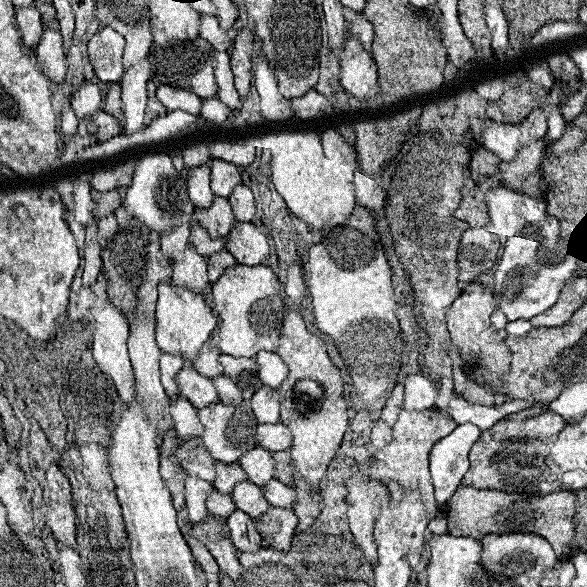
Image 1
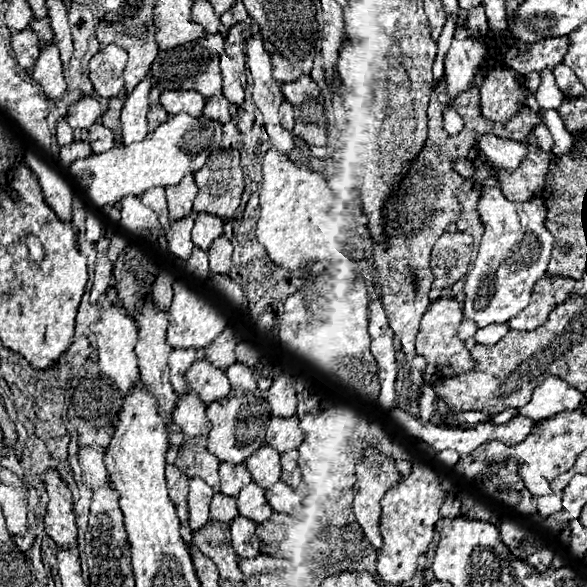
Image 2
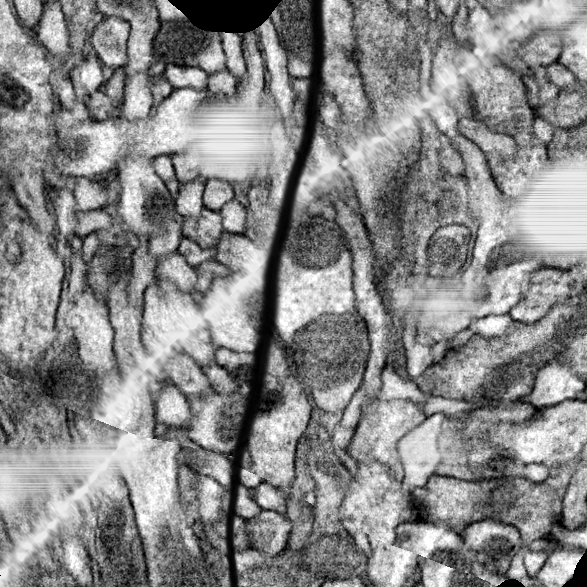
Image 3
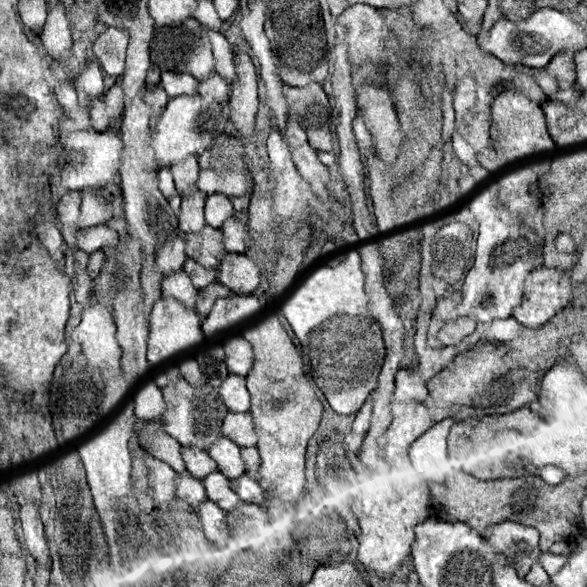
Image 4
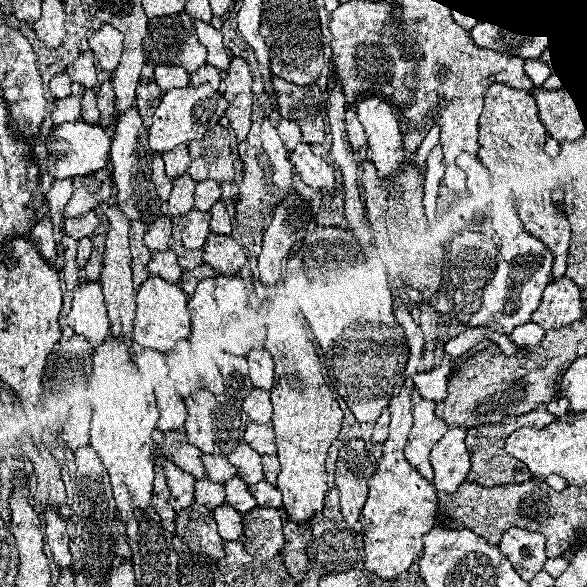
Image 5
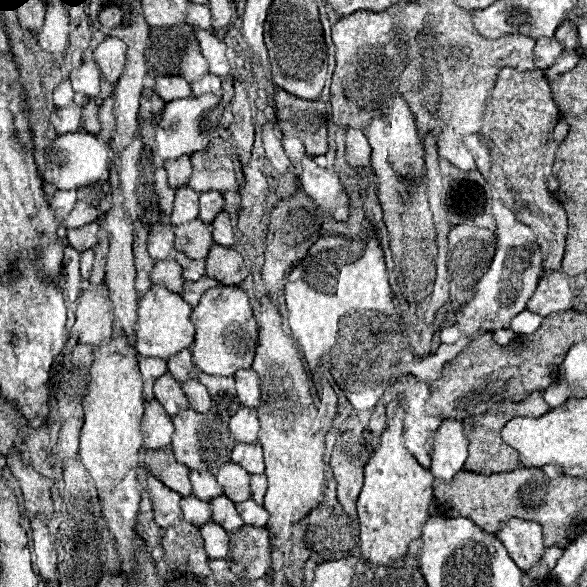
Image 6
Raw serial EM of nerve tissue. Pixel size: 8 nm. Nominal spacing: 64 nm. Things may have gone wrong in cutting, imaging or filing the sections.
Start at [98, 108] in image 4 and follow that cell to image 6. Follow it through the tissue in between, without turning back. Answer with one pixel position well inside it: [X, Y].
[90, 120]

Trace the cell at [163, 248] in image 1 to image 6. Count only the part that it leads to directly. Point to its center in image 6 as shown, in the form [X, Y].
[161, 238]

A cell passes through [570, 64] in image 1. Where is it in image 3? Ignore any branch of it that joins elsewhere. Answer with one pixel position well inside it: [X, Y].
[560, 76]

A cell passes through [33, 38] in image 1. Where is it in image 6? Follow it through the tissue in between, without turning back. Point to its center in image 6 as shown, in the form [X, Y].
[31, 12]

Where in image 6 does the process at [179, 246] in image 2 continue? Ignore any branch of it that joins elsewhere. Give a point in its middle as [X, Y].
[186, 202]

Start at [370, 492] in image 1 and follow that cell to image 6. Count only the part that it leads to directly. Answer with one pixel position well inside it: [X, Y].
[350, 453]

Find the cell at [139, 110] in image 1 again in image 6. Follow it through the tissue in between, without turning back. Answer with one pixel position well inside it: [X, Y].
[137, 165]

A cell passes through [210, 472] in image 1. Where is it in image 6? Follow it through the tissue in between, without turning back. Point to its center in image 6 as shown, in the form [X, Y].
[174, 475]

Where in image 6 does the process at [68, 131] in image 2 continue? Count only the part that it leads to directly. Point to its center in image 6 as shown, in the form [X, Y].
[63, 95]

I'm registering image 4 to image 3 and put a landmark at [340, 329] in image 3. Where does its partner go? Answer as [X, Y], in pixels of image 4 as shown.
[355, 331]

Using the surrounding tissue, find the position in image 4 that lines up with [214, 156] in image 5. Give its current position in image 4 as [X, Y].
[222, 167]

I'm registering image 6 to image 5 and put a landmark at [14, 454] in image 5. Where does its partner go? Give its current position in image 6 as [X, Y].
[3, 475]

